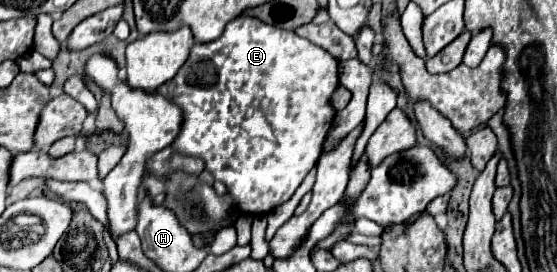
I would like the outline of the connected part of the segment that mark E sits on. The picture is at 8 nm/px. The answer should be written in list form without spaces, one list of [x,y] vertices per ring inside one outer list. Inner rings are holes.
[[[236,17],[226,25],[220,39],[212,43],[196,43],[188,61],[182,65],[178,75],[158,87],[158,93],[182,107],[184,123],[174,149],[184,155],[202,157],[206,169],[214,179],[228,187],[236,205],[244,213],[264,215],[286,203],[300,187],[308,171],[316,165],[324,139],[332,127],[334,107],[330,103],[338,87],[338,61],[322,47],[298,37],[294,31],[284,31],[262,23],[254,17]],[[254,107],[266,113],[274,139],[250,139],[242,131],[240,123]]]

